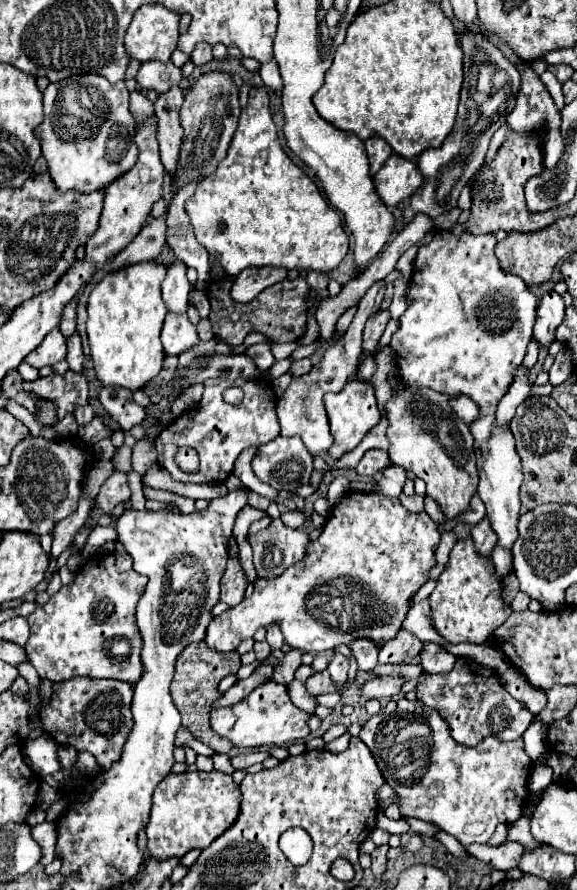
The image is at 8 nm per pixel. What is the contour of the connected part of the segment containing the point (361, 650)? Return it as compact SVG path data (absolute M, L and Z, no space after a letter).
M356 638L348 646L350 646L352 656L356 658L360 670L374 670L374 666L378 664L378 648L372 640Z

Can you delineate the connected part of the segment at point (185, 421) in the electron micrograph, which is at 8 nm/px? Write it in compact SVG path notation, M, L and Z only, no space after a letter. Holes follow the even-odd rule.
M208 378L204 382L204 394L200 404L182 416L178 416L172 424L168 424L156 438L156 450L158 450L158 464L164 466L170 476L184 484L202 484L202 482L224 482L234 468L236 458L242 450L266 444L280 432L278 416L276 416L276 394L270 384L260 380L226 380L226 378ZM228 386L242 386L244 400L234 406L224 402L222 392ZM180 446L188 446L198 450L200 456L200 470L194 474L184 474L174 464L174 454Z

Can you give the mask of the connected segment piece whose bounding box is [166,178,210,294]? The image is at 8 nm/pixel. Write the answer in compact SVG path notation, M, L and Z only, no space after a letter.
M198 178L198 180L194 180L194 184L186 184L186 188L182 188L172 198L170 208L168 208L168 216L166 216L166 224L168 224L168 246L174 250L178 260L182 260L186 266L194 266L198 270L196 290L202 290L206 294L208 286L210 286L208 254L194 238L192 224L190 224L188 214L184 210L186 200L192 196L192 192L196 190L196 186L202 180L203 178Z

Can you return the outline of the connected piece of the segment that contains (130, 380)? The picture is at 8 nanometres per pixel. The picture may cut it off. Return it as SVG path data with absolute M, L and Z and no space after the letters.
M146 260L120 270L108 272L90 292L88 298L88 342L94 370L104 386L124 386L128 390L142 388L162 368L160 330L166 318L160 286L168 266L156 260Z

